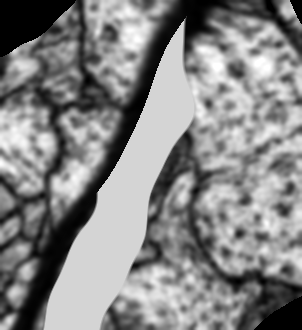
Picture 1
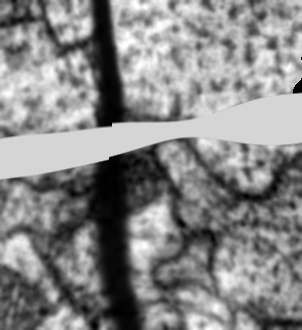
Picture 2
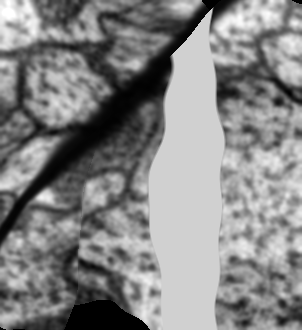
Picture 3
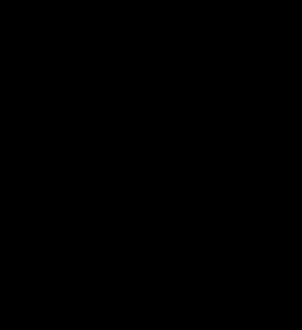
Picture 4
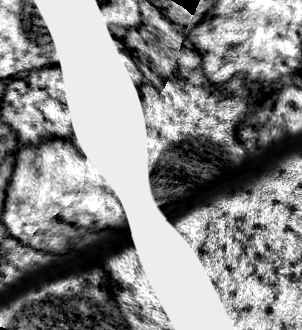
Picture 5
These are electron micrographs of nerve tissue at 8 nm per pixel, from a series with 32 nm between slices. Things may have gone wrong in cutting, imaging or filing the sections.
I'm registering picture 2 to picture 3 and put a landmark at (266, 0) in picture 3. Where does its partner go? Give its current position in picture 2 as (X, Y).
(21, 45)

